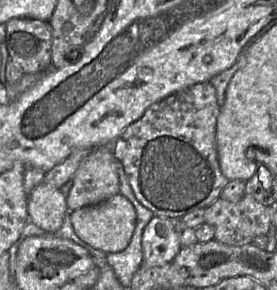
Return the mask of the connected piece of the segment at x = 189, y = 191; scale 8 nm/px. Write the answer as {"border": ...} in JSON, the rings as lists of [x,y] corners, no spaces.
{"border":[[[211,82],[197,83],[152,104],[145,111],[143,116],[130,124],[111,145],[111,149],[113,150],[116,159],[122,164],[124,173],[135,197],[144,207],[152,211],[154,216],[165,217],[177,221],[187,213],[197,209],[206,209],[220,197],[222,190],[228,184],[229,180],[222,174],[218,162],[216,128],[219,113],[220,106],[217,103],[216,91]]]}

